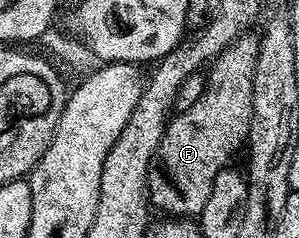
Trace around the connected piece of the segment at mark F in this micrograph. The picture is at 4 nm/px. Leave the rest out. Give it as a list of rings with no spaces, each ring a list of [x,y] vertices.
[[[254,35],[236,38],[220,56],[214,58],[200,99],[192,103],[192,107],[171,116],[158,144],[157,168],[150,174],[150,203],[155,210],[163,209],[166,212],[163,214],[174,219],[197,218],[204,211],[204,203],[208,203],[208,195],[212,195],[216,175],[233,162],[230,160],[237,155],[238,148],[241,150],[247,144],[253,113],[253,72],[256,71],[258,43],[259,38]]]

